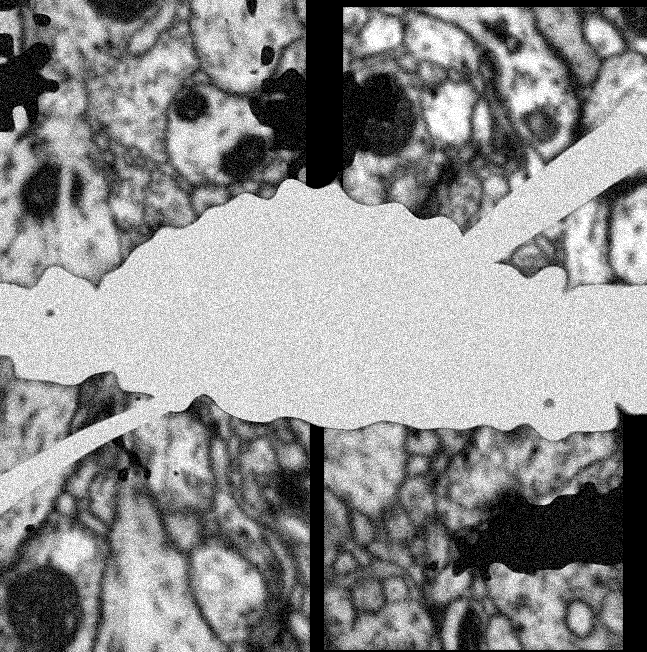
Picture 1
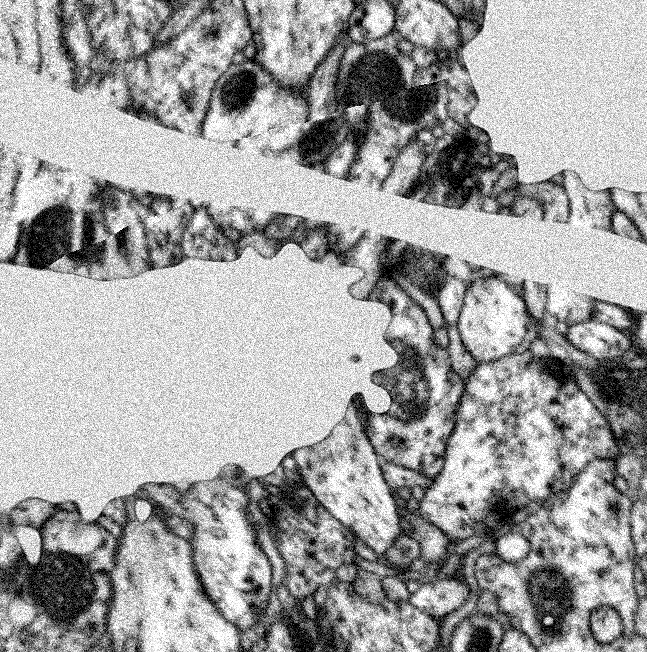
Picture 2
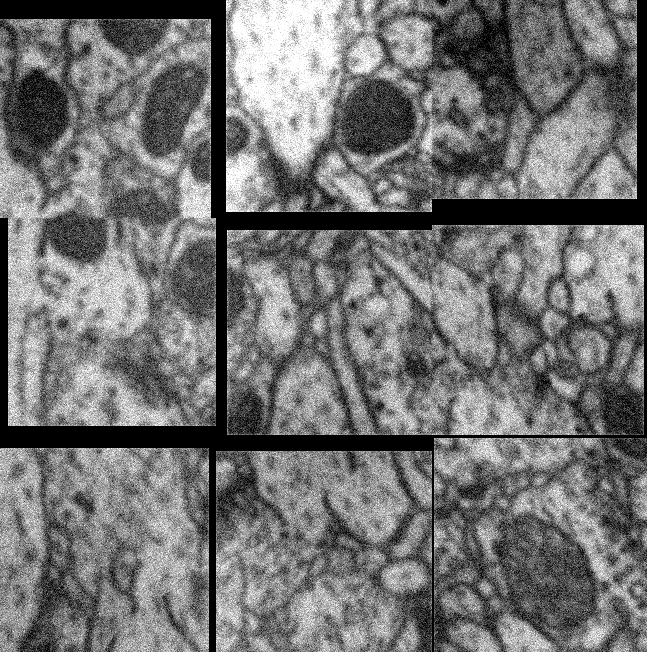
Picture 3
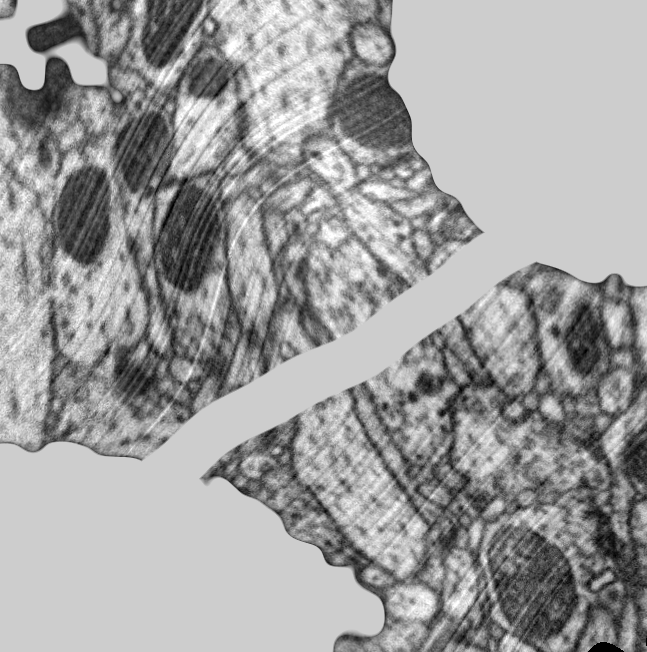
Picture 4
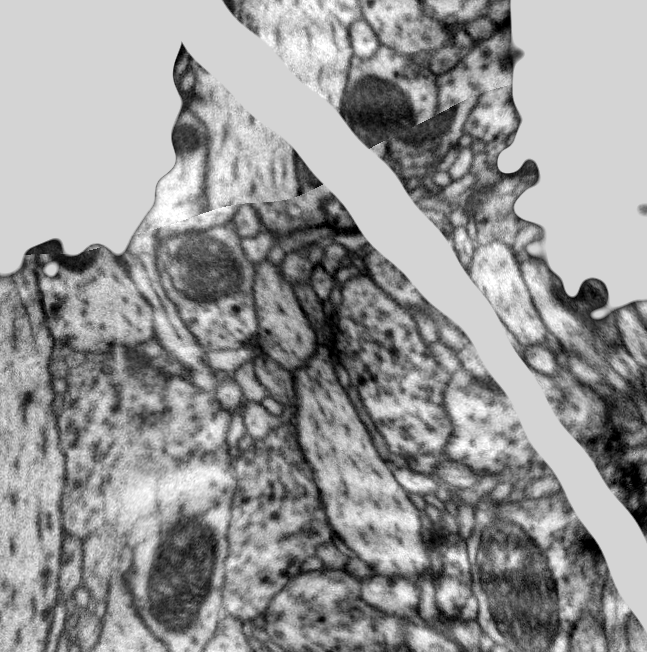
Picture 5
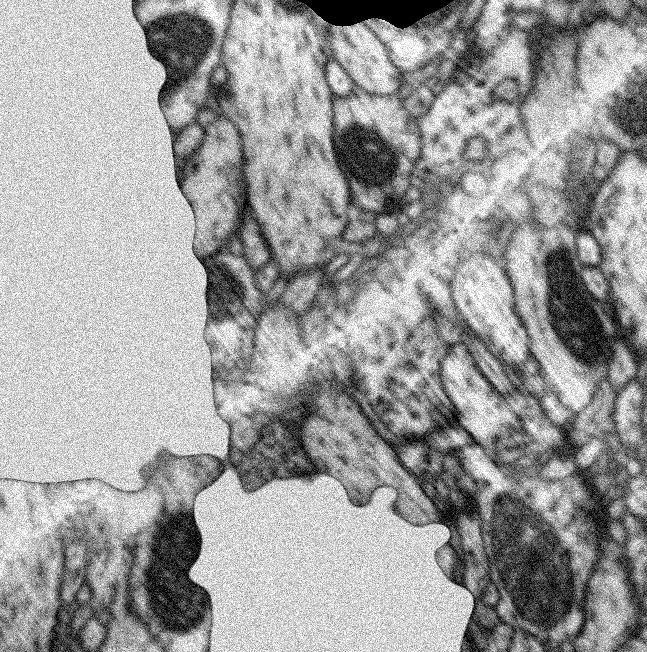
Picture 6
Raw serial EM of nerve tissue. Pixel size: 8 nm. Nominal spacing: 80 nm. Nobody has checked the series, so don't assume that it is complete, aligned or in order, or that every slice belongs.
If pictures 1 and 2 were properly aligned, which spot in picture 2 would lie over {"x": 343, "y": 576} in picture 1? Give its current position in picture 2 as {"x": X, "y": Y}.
{"x": 351, "y": 577}

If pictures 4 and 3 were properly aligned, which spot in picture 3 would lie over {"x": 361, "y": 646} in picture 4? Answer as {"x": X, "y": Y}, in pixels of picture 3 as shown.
{"x": 345, "y": 636}

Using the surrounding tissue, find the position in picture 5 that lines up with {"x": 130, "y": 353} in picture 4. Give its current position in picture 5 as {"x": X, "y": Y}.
{"x": 139, "y": 344}

